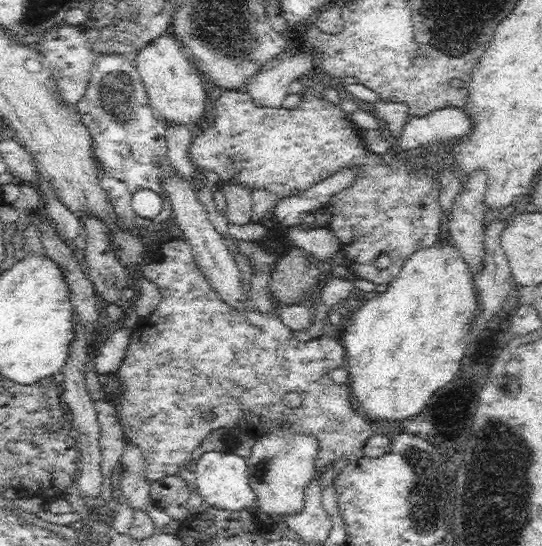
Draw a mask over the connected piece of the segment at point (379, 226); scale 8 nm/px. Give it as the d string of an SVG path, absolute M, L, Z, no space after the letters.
M322 84L304 89L304 100L292 110L258 106L246 90L224 91L213 102L216 117L205 123L202 133L191 142L189 157L199 170L216 172L221 182L240 183L251 190L265 188L280 198L290 196L294 190L304 192L334 172L355 166L358 170L354 182L337 192L333 201L326 204L331 209L329 229L339 240L345 258L343 265L349 268L353 276L368 280L368 272L380 272L374 266L374 258L384 252L389 254L392 264L384 268L384 274L378 276L376 285L384 282L390 284L400 274L402 264L412 253L418 252L420 248L430 248L440 241L440 221L445 217L438 201L440 179L431 173L412 172L410 165L403 159L387 164L382 155L366 149L364 129L354 124L351 115L341 105L333 105L324 100L324 90L326 88Z

